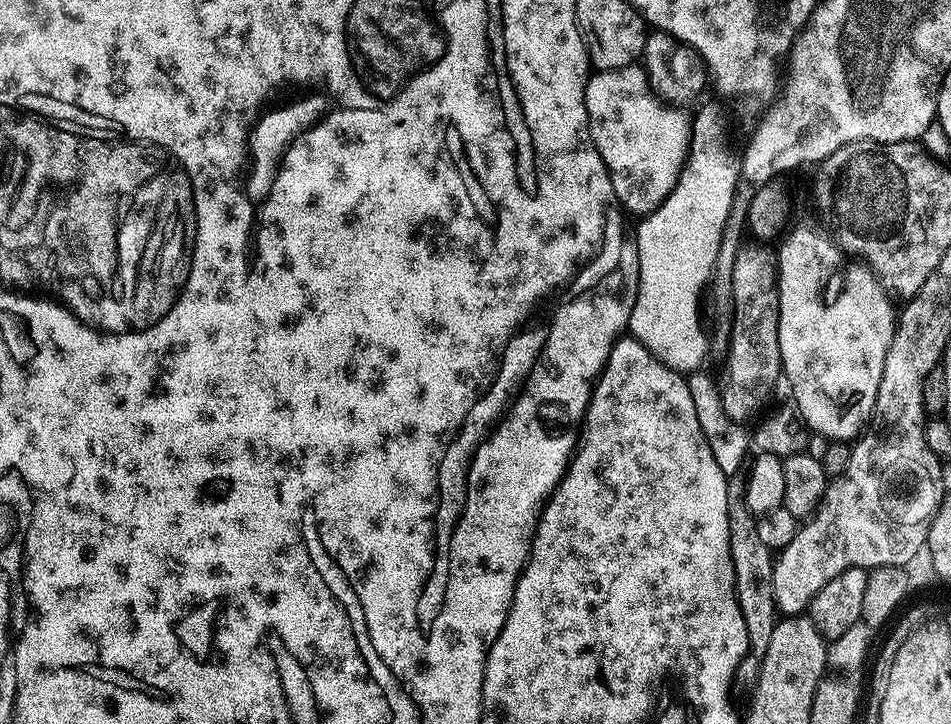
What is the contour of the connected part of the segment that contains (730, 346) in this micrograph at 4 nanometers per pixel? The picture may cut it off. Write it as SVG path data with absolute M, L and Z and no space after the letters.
M745 243L737 252L734 261L733 280L732 280L732 313L730 323L730 335L727 337L726 354L728 354L728 378L722 382L722 395L726 414L731 419L748 422L748 419L767 402L772 396L772 391L776 388L776 383L782 380L782 365L780 363L780 347L778 346L778 318L780 317L780 285L778 283L778 256L775 251L763 248L760 244Z

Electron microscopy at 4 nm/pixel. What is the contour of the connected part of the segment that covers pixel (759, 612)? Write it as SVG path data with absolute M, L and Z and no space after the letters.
M740 478L728 482L728 517L730 518L730 558L734 562L734 582L738 606L742 610L742 622L746 622L748 650L753 657L766 654L770 637L776 629L778 609L774 598L774 552L758 538L756 517L744 501L745 481Z

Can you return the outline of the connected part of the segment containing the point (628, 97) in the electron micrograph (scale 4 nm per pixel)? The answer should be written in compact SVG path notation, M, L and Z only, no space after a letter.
M639 63L627 64L625 68L606 68L596 70L589 75L588 85L586 86L586 114L588 115L588 125L590 126L590 134L594 146L598 150L598 154L602 158L602 162L606 166L606 170L610 174L610 182L614 186L614 194L617 201L625 213L633 212L636 218L643 218L649 212L653 212L655 208L663 202L674 190L674 186L678 182L680 173L684 170L684 164L688 160L688 150L692 142L692 120L683 112L683 107L673 106L671 103L665 102L653 91L648 81L648 74L644 71Z

